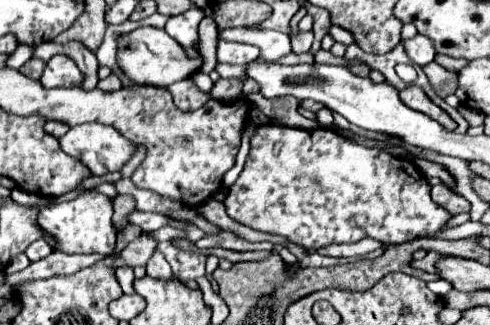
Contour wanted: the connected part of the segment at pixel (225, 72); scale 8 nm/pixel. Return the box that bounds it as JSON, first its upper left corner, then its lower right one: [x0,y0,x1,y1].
[215,63,247,80]

